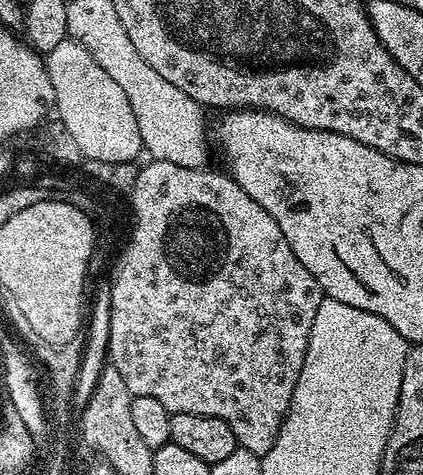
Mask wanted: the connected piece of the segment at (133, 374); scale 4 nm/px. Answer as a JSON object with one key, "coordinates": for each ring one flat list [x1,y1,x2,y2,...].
{"coordinates":[[151,159,150,164,142,164,133,189,128,193,130,204,134,207,134,229,130,232,130,241,126,249,120,251,113,265,114,280,109,281,111,290,111,340,108,363,116,366,116,371,124,378,131,396,156,398,171,413,208,414,212,418,224,418,228,426,232,426,232,434,236,434,239,448,247,448,252,454,262,457,272,450,272,442,276,442,276,434,280,434,280,426,288,414,288,406,292,398,292,390,296,390,296,378,300,378,300,370,304,370,304,354,308,350,308,338,312,334,312,321,316,318,316,310,320,310,320,302,324,299,322,287,308,274,304,262,296,258,292,246,288,246,288,238,280,226,276,226,276,218,256,202,225,171,210,172,209,167,189,168,176,166,176,162,164,162]]}

